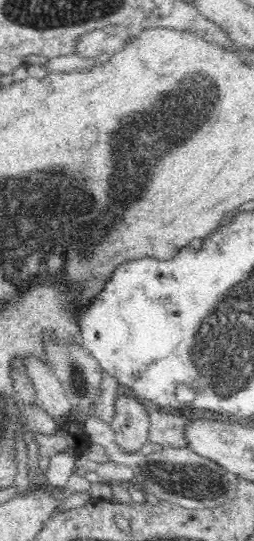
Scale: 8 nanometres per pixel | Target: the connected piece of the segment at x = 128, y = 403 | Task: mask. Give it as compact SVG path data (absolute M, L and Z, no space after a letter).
M122 388L115 399L114 418L110 421L114 440L125 453L138 453L149 443L149 416L143 404Z

